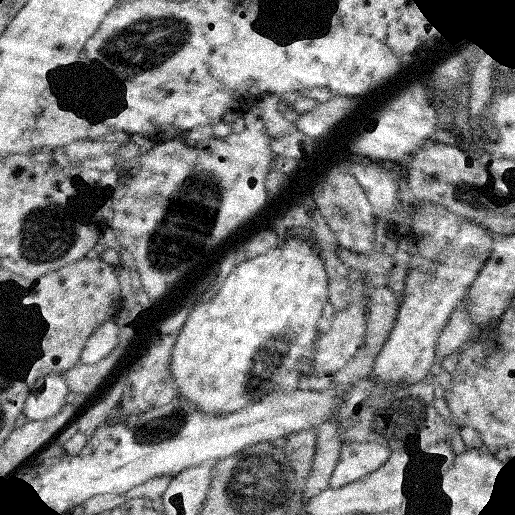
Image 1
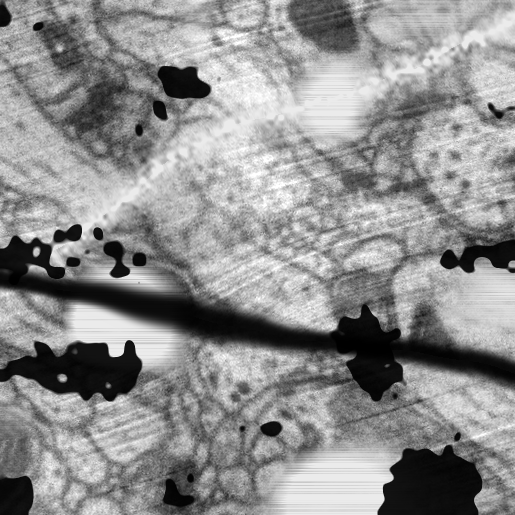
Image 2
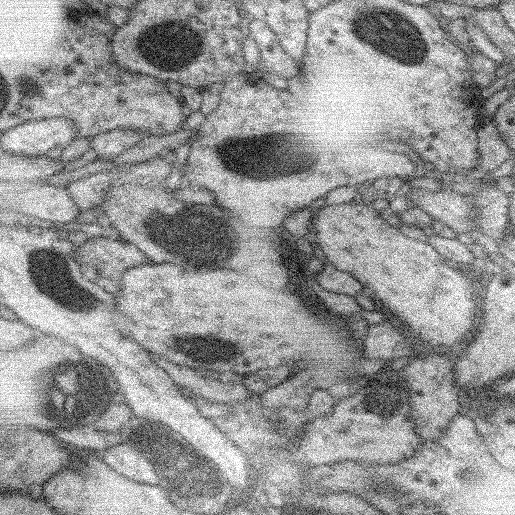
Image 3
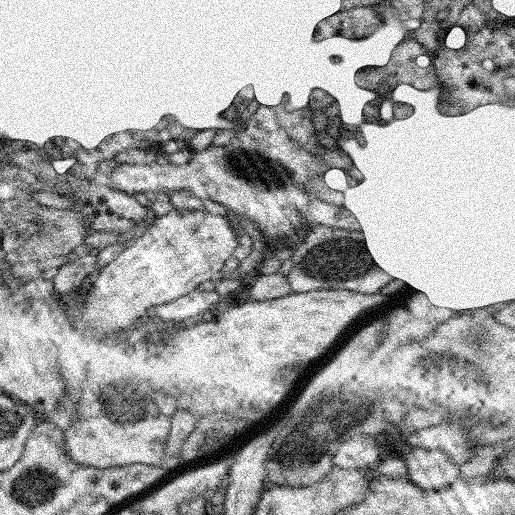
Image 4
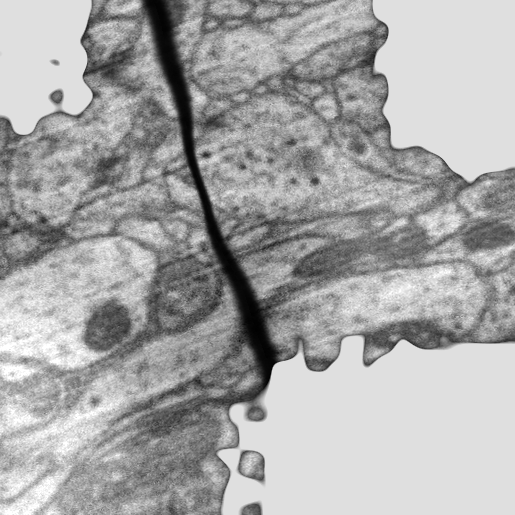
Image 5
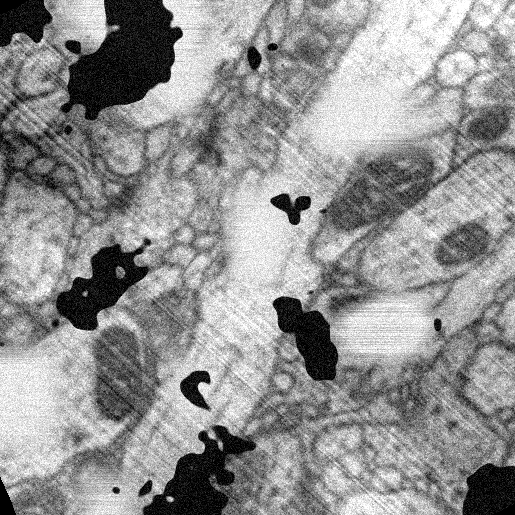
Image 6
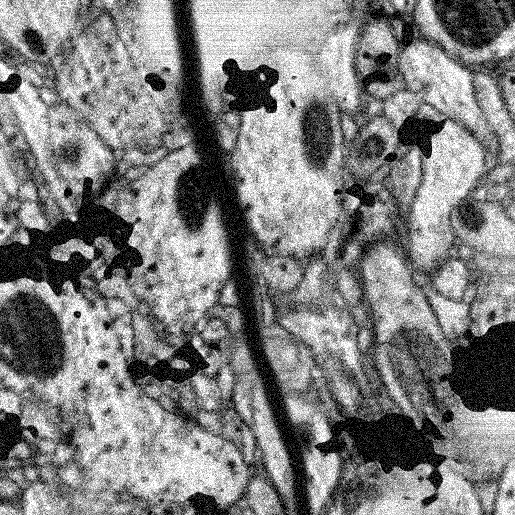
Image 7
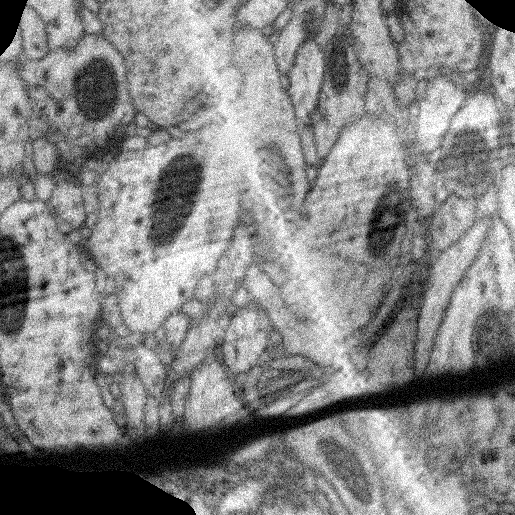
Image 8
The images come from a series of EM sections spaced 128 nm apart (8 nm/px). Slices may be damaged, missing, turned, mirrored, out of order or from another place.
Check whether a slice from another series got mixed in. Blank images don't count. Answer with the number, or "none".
none

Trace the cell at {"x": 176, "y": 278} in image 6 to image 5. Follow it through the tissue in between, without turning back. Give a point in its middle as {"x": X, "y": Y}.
{"x": 149, "y": 232}

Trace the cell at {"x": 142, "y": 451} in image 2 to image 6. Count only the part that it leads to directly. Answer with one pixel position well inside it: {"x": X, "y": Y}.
{"x": 493, "y": 381}

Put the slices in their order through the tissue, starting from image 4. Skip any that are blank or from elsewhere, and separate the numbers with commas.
4, 3, 1, 8, 7, 5, 2, 6

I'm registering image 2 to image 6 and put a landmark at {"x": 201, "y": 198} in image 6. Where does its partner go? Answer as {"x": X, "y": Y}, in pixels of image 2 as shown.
{"x": 291, "y": 197}

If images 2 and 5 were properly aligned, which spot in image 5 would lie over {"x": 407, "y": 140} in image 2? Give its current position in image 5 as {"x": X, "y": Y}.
{"x": 129, "y": 119}

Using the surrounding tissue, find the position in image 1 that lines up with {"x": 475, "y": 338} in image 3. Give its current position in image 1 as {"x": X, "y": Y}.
{"x": 422, "y": 96}

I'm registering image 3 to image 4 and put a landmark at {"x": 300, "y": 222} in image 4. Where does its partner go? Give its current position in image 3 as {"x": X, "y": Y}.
{"x": 241, "y": 197}

